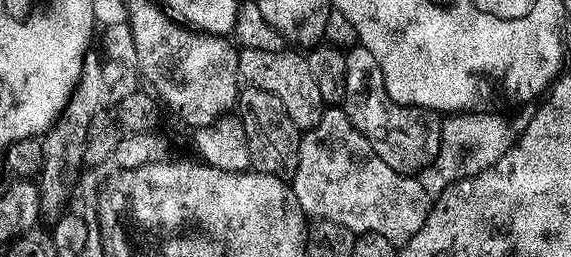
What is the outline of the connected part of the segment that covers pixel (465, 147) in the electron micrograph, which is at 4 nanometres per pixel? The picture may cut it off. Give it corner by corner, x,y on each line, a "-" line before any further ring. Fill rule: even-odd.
527,106
520,107
516,116
502,116
495,111
461,112
448,115
443,120
437,158
417,176
419,185
428,196
440,196
455,181
464,180
466,176
476,176
481,170
493,166
493,162
500,160
514,146
519,135
529,126
533,115
532,109

